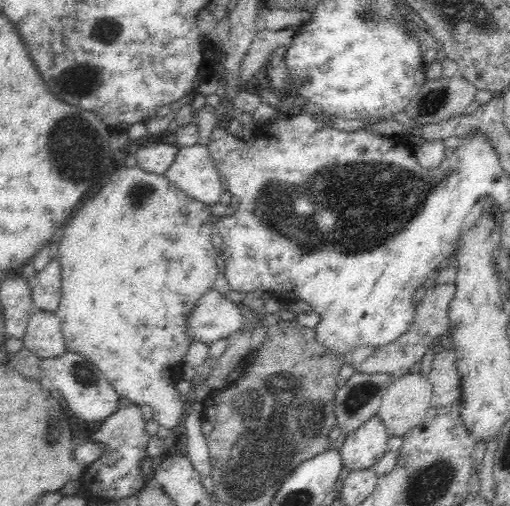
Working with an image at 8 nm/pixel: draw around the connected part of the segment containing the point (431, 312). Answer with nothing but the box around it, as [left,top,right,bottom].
[357,283,455,379]

